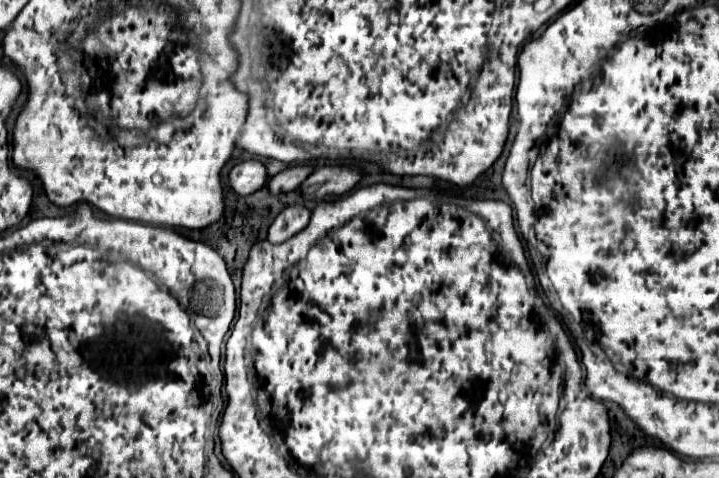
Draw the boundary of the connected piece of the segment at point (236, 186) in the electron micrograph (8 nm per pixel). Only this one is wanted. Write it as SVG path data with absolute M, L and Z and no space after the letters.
M257 160L241 162L241 164L233 166L229 172L229 184L241 196L249 196L249 194L257 192L259 188L265 186L265 182L267 182L265 166Z

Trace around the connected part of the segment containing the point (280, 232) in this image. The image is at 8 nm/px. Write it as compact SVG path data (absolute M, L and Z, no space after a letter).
M287 206L269 226L267 240L271 244L283 244L285 240L293 238L309 224L309 216L311 212L305 206Z

